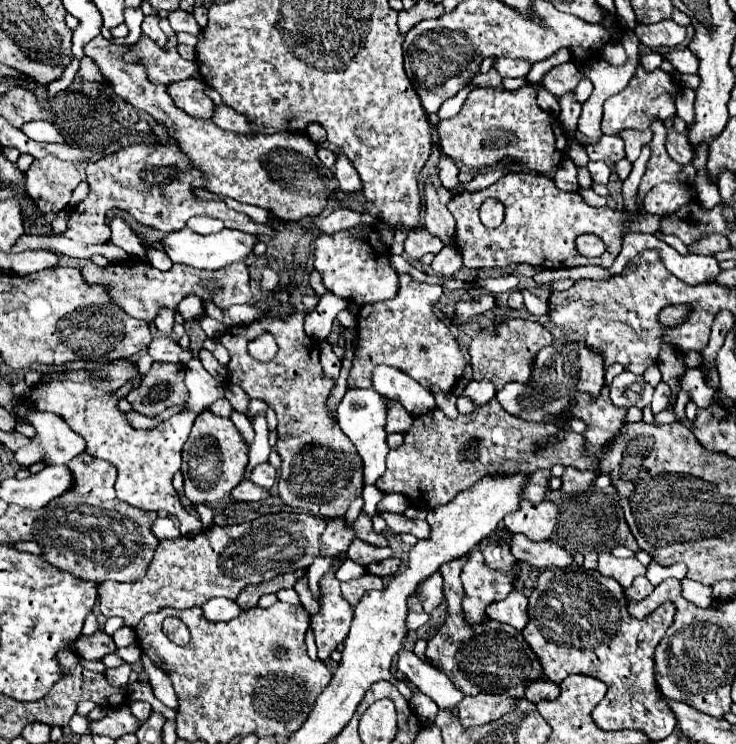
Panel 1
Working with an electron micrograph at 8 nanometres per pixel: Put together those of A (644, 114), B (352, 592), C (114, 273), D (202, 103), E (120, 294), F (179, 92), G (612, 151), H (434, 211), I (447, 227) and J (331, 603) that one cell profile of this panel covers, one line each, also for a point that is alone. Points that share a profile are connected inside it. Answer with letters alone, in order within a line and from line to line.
A
B
C E
D F
G
H I
J

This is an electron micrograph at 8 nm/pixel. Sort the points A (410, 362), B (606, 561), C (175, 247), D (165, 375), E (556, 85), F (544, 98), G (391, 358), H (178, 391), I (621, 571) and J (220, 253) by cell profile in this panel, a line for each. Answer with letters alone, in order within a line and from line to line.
A G
B I
C J
D H
E
F

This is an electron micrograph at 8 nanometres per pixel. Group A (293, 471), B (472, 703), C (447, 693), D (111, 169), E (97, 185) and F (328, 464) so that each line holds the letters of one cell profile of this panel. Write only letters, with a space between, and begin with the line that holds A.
A F
B
C
D E

